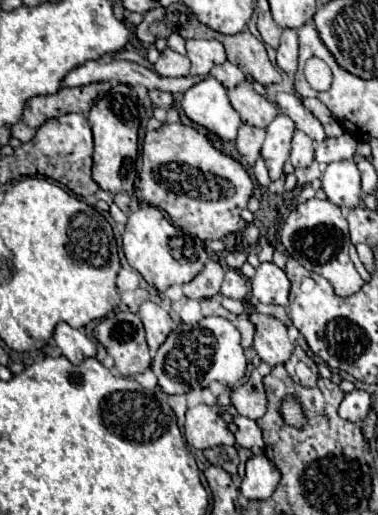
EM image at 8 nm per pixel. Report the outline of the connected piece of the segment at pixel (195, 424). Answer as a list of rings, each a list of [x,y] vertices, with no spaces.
[[[198,404],[194,408],[188,408],[184,434],[188,446],[196,450],[212,448],[216,444],[234,444],[232,432],[228,430],[228,424],[220,418],[216,406]]]

